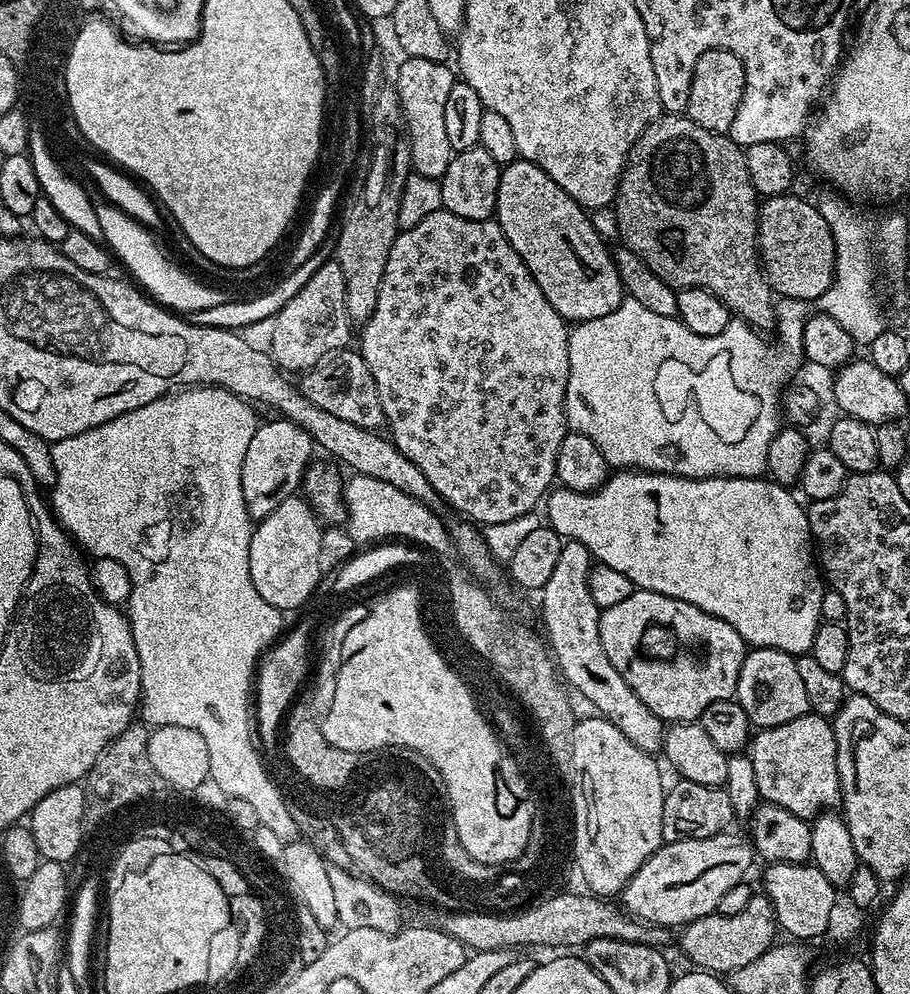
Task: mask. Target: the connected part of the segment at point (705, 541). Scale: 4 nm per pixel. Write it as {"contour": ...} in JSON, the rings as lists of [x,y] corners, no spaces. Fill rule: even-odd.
{"contour":[[[616,470],[608,477],[608,481],[593,492],[575,492],[563,486],[557,487],[547,497],[547,523],[564,540],[577,540],[586,546],[599,563],[610,566],[610,570],[618,570],[618,574],[626,574],[637,589],[645,592],[666,594],[670,598],[678,598],[682,602],[690,602],[698,606],[698,610],[706,610],[706,614],[714,614],[722,618],[722,622],[730,622],[734,630],[744,639],[745,645],[755,648],[773,648],[786,651],[792,657],[800,657],[811,653],[814,634],[820,629],[822,617],[822,598],[826,591],[817,557],[814,555],[812,531],[808,525],[808,513],[805,505],[799,504],[791,496],[789,489],[777,484],[771,478],[755,476],[711,476],[701,480],[691,480],[685,476],[667,476],[665,472],[641,472],[639,470]]]}

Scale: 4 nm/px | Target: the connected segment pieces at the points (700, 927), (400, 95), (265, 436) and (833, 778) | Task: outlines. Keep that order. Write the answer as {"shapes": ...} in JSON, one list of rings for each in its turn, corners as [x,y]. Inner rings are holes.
{"shapes":[[[[754,894],[739,914],[724,916],[721,912],[715,911],[683,925],[679,933],[680,948],[684,951],[685,958],[692,963],[689,965],[713,974],[730,974],[738,970],[738,966],[747,966],[754,962],[754,958],[766,954],[766,950],[777,943],[776,932],[778,933],[778,925],[774,906],[767,896]]],[[[409,56],[401,61],[394,87],[399,115],[404,115],[408,123],[406,139],[412,159],[412,172],[439,181],[446,174],[446,166],[450,166],[454,155],[446,138],[446,126],[442,122],[442,114],[446,111],[446,94],[450,94],[454,72],[447,63],[430,62],[427,58]]],[[[272,418],[261,423],[254,430],[254,438],[250,438],[250,446],[246,449],[246,459],[242,461],[242,498],[246,500],[246,510],[253,521],[259,522],[274,514],[278,506],[287,496],[297,495],[298,489],[304,481],[304,473],[309,464],[313,463],[312,448],[314,441],[312,435],[300,428],[293,420]]],[[[807,714],[780,726],[759,729],[751,737],[750,755],[761,801],[782,806],[782,810],[790,810],[790,814],[807,821],[811,821],[821,810],[835,809],[841,803],[834,730],[825,717]]]]}

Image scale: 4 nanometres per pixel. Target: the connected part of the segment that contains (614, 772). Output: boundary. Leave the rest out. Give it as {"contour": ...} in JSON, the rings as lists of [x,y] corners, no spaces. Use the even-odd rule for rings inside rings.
{"contour":[[[591,714],[585,720],[577,719],[572,726],[573,770],[579,777],[576,792],[576,809],[579,809],[579,839],[573,845],[579,848],[580,861],[575,867],[588,883],[587,891],[601,898],[616,898],[624,887],[638,874],[638,870],[665,843],[662,834],[662,810],[666,795],[666,783],[660,777],[657,757],[638,750],[618,726],[614,726],[599,714]]]}

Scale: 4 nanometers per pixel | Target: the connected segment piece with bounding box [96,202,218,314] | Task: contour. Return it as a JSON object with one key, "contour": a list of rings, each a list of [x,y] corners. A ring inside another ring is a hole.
{"contour":[[[115,203],[100,204],[100,209],[96,213],[98,223],[102,225],[103,243],[107,245],[119,263],[121,260],[132,271],[131,279],[153,301],[159,302],[163,307],[177,314],[206,310],[218,303],[216,292],[204,292],[204,288],[200,288],[197,284],[192,284],[192,280],[180,276],[180,272],[176,272],[176,268],[172,268],[172,264],[168,264],[168,260],[164,260],[164,256],[160,256],[160,252],[156,252],[152,240],[148,240],[148,236],[144,236],[144,232],[140,232],[140,228],[136,228],[136,224],[128,224],[128,220],[124,220],[124,216],[120,216],[120,207]]]}

